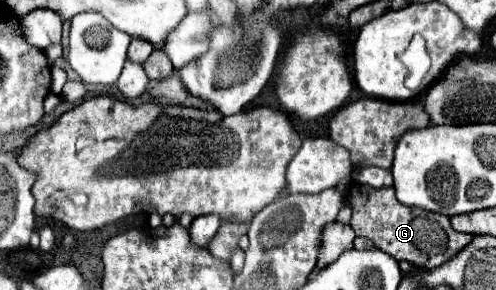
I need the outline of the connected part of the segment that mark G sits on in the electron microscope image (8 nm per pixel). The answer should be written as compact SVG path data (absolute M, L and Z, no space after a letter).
M352 183L346 191L346 201L352 207L352 229L356 235L372 239L378 249L392 255L396 261L408 261L420 269L434 269L454 257L464 245L470 243L472 235L458 233L452 229L450 219L440 213L430 213L418 209L410 209L394 197L392 187L374 189L370 185Z

